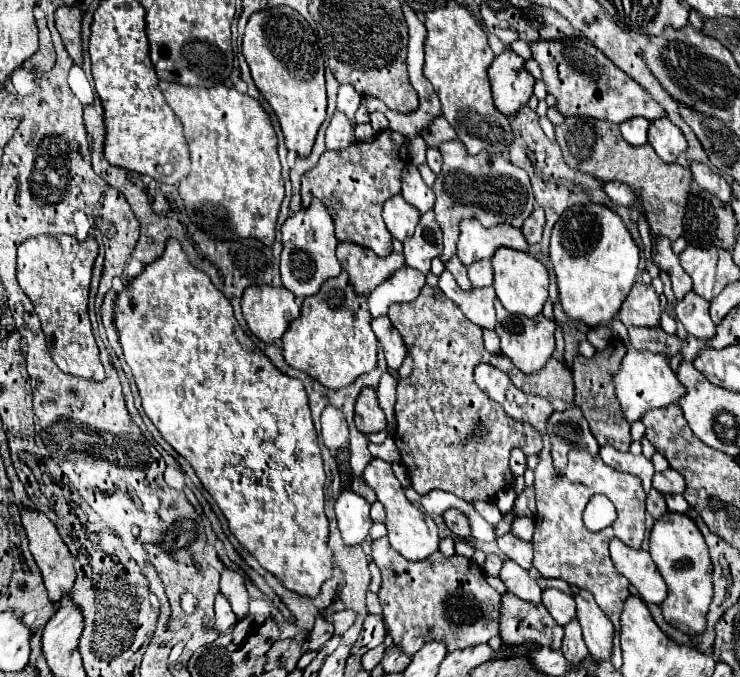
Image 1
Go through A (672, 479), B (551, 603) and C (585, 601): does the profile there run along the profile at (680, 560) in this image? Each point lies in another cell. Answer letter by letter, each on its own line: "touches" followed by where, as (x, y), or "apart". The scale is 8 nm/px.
A: apart
B: apart
C: apart

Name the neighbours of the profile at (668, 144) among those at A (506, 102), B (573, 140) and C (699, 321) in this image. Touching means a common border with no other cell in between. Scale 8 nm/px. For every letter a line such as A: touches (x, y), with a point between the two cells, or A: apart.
A: apart
B: touches (659, 156)
C: apart

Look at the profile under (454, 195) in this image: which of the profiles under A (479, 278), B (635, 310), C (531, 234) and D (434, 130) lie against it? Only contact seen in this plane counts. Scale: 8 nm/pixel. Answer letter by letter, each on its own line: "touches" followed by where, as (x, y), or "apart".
A: apart
B: apart
C: touches (528, 215)
D: touches (446, 141)

